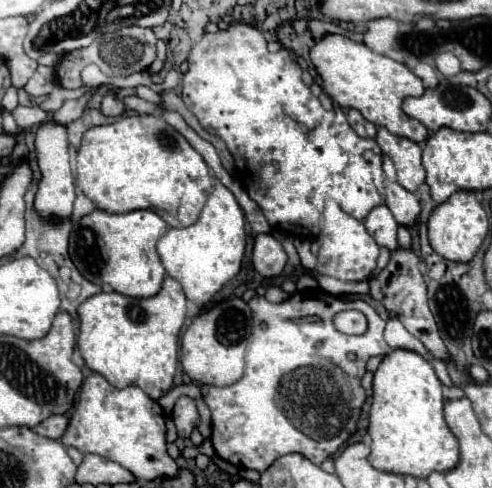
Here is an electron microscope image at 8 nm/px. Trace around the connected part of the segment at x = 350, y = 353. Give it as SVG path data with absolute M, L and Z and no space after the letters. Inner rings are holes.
M295 292L279 304L255 296L249 300L249 306L253 312L253 332L245 350L245 374L239 382L225 388L201 386L203 400L211 410L211 444L223 460L257 472L267 470L275 458L293 452L307 456L313 464L321 464L355 434L361 406L365 402L365 390L361 388L365 364L371 356L383 356L389 352L389 346L383 340L385 320L363 300L345 302L323 292L321 296ZM341 310L363 312L367 316L367 330L359 336L341 334L333 326L333 316Z

